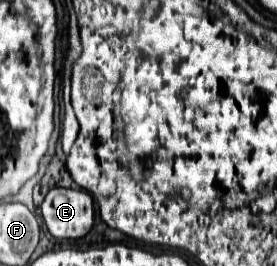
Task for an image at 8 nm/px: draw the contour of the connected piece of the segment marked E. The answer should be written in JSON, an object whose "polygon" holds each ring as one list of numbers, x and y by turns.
{"polygon":[[52,188,40,210,48,232,58,240,82,238,94,224,94,200,86,190]]}

